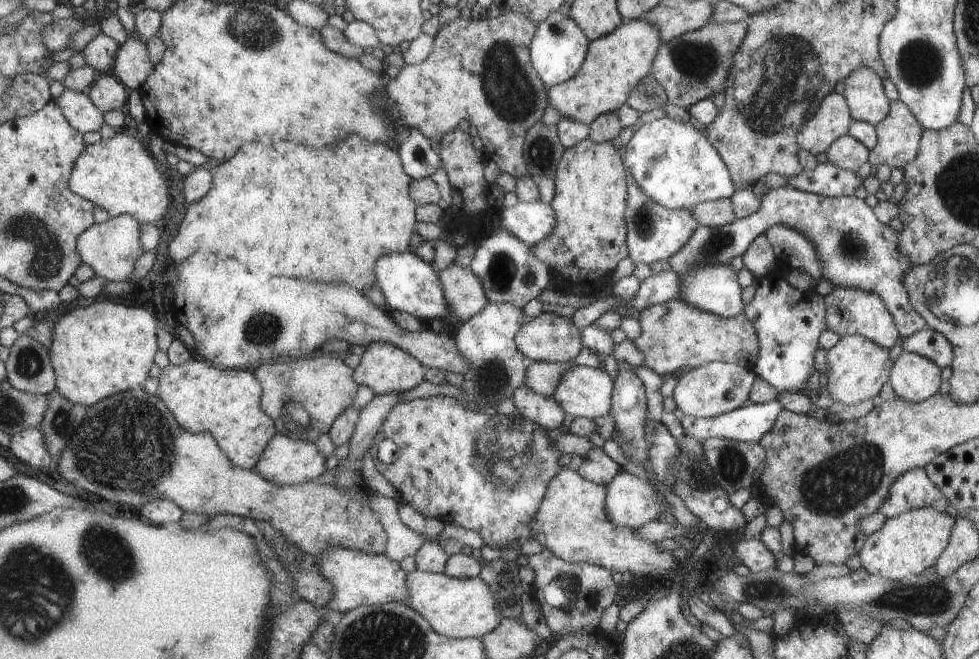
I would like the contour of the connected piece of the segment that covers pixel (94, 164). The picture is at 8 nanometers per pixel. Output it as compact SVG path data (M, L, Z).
M118 134L115 138L101 139L86 146L86 151L82 152L74 166L70 186L74 193L106 209L111 217L126 214L142 223L156 225L164 222L168 214L170 188L143 142L138 148L138 140L130 134Z

